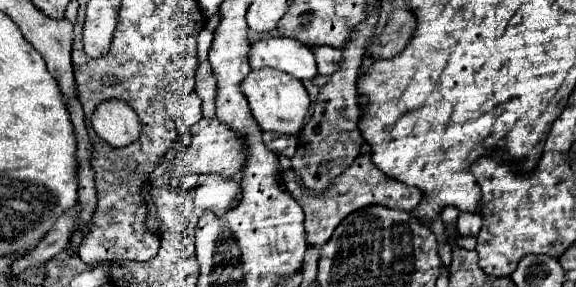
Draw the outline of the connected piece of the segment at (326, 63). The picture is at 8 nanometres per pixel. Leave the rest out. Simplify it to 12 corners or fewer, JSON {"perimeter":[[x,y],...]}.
{"perimeter":[[311,48],[319,74],[333,76],[341,66],[341,50]]}

